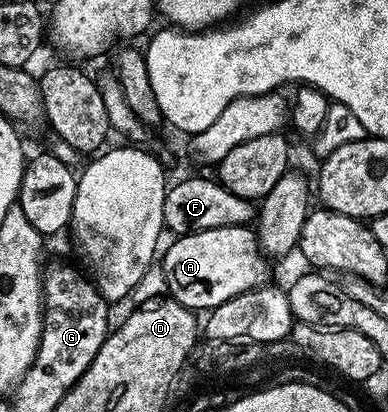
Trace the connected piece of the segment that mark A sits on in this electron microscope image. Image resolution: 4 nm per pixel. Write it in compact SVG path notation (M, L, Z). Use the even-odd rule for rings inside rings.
M224 226L212 230L200 230L187 236L171 239L170 249L163 251L160 265L166 279L166 291L169 299L180 302L191 310L209 310L228 302L228 298L236 298L236 294L244 294L253 288L263 287L270 276L271 261L267 259L258 245L255 229L250 226Z

